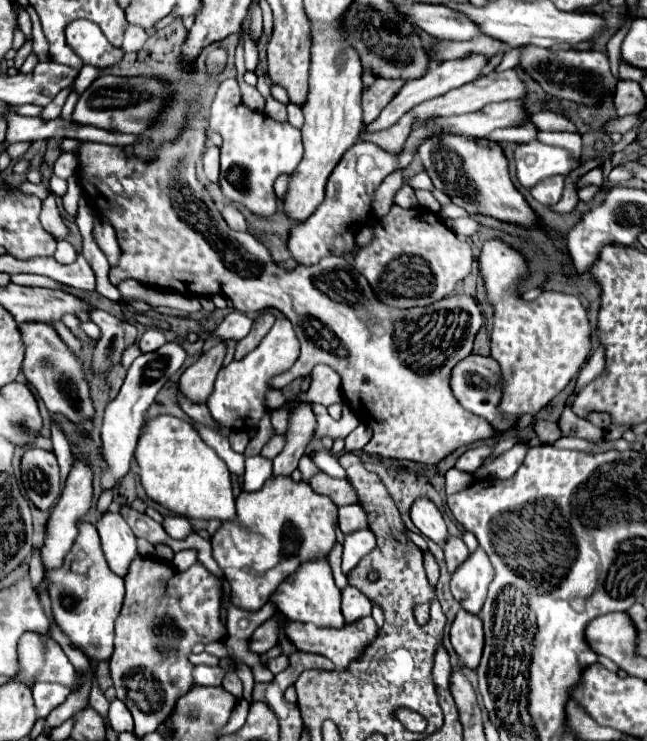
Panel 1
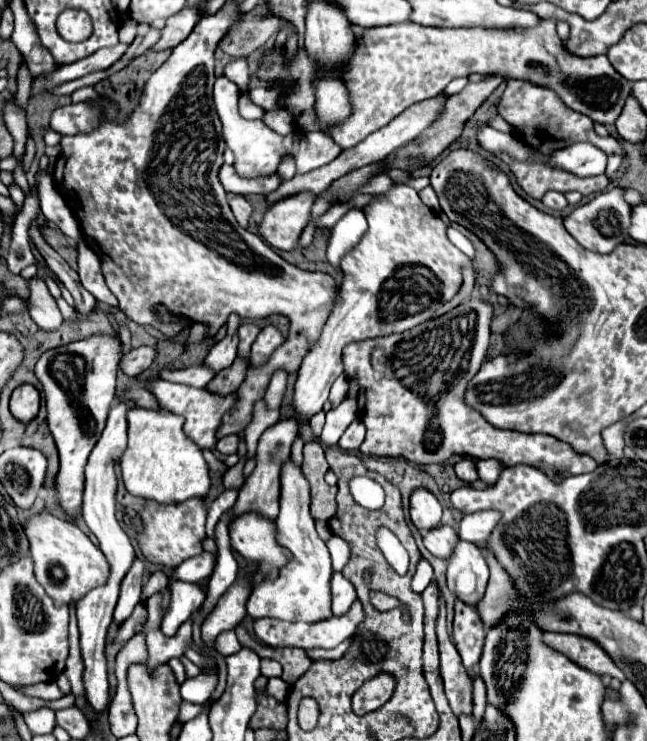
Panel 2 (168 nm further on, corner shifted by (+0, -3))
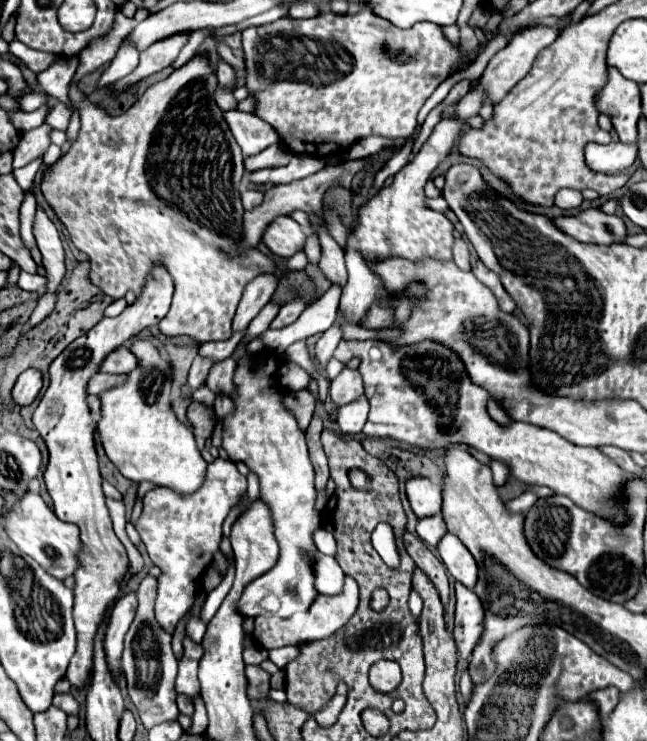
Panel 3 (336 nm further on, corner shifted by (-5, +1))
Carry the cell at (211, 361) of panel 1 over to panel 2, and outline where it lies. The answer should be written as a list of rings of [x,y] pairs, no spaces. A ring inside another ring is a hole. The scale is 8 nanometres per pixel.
[[[230,314],[228,322],[226,322],[226,336],[214,344],[204,360],[204,364],[208,368],[212,368],[214,372],[230,368],[232,362],[236,360],[236,348],[238,348],[238,328],[240,328],[240,316],[238,314]]]

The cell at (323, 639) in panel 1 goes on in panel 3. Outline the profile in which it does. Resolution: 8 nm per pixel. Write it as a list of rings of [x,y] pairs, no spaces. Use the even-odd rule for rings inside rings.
[[[353,578],[345,580],[345,588],[339,596],[319,596],[313,606],[307,610],[305,616],[291,616],[291,618],[279,618],[279,616],[257,616],[255,618],[255,632],[253,638],[267,650],[281,648],[289,644],[301,644],[301,642],[313,642],[323,640],[335,634],[345,626],[345,622],[351,620],[355,610],[359,608],[359,586]]]

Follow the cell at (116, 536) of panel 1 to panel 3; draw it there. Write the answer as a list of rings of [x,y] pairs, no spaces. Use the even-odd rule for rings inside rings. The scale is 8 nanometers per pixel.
[[[127,592],[113,608],[111,618],[109,618],[109,626],[105,632],[105,650],[107,650],[107,662],[111,672],[119,670],[119,658],[121,658],[121,650],[123,650],[123,638],[135,618],[135,610],[137,610],[137,598],[135,592]]]

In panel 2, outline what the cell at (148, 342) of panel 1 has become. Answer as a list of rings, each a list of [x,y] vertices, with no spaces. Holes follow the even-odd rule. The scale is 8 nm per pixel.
[[[140,346],[136,350],[130,350],[128,354],[124,354],[120,368],[126,376],[140,376],[142,372],[146,372],[150,368],[150,364],[156,358],[156,350],[148,348],[148,346]]]

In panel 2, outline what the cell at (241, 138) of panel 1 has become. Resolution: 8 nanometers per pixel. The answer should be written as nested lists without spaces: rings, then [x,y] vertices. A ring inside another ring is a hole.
[[[226,76],[216,78],[216,84],[214,84],[216,112],[224,126],[224,140],[236,156],[234,168],[244,178],[258,178],[262,174],[272,174],[284,156],[294,156],[298,172],[304,174],[304,172],[310,172],[314,168],[320,168],[320,166],[332,162],[342,152],[342,148],[330,136],[326,136],[322,132],[310,132],[310,134],[290,132],[288,136],[280,136],[280,134],[272,132],[262,120],[244,120],[238,114],[238,98],[240,98],[240,90],[234,82],[230,82]]]

